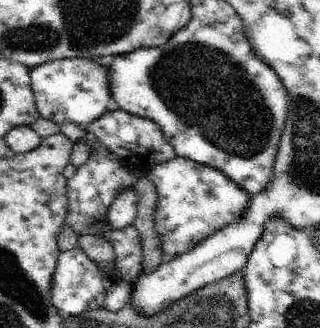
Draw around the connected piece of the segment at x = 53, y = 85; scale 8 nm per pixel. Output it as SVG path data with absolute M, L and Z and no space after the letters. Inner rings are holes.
M56 60L36 66L30 77L37 113L58 125L68 122L86 126L115 107L109 89L109 67L106 60Z

